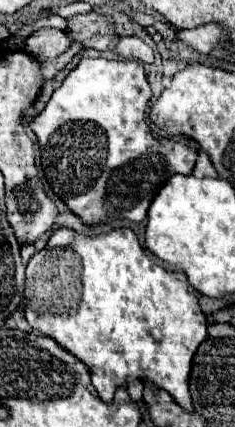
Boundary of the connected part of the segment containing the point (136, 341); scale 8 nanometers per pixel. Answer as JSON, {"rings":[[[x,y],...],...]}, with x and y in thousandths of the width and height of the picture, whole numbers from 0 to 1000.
{"rings":[[[251,534],[115,618],[106,745],[140,773],[243,796],[370,852],[430,937],[472,941],[489,909],[532,904],[549,885],[591,885],[719,913],[787,960],[813,960],[813,838],[881,792],[881,745],[796,670],[796,656],[770,656],[745,632],[719,637],[643,609],[557,534],[498,534],[413,553],[353,553],[319,539]]]}

